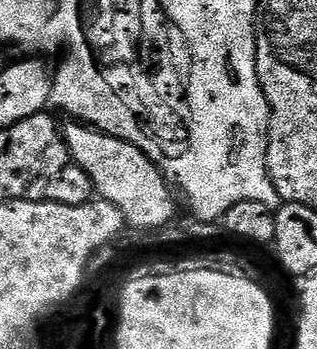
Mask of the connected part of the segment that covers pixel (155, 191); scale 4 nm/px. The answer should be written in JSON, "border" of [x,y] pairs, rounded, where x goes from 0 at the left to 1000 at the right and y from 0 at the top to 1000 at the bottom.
{"border":[[[211,358],[202,372],[221,444],[252,470],[252,481],[265,481],[265,493],[278,493],[306,564],[385,602],[401,650],[479,659],[552,633],[552,547],[511,484],[473,456],[445,415],[356,395],[293,361],[221,358],[233,361]]]}

